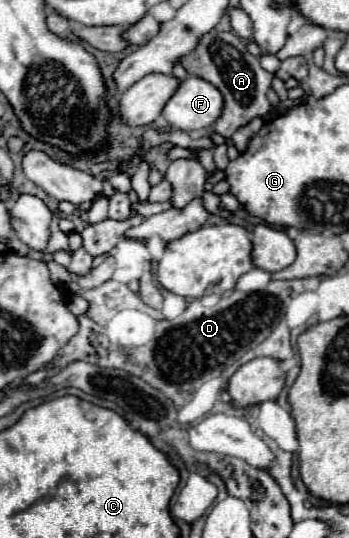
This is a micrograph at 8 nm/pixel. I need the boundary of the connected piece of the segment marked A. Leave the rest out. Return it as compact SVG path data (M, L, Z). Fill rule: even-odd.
M211 31L205 37L201 37L197 49L185 57L181 57L179 61L187 71L199 75L201 79L213 83L225 97L225 109L223 115L213 123L213 133L231 139L231 135L239 129L245 127L251 119L255 117L263 117L275 109L283 109L283 105L273 107L267 101L267 91L271 87L271 79L273 75L265 69L261 69L259 59L253 57L243 39L235 33L225 33L225 31Z

